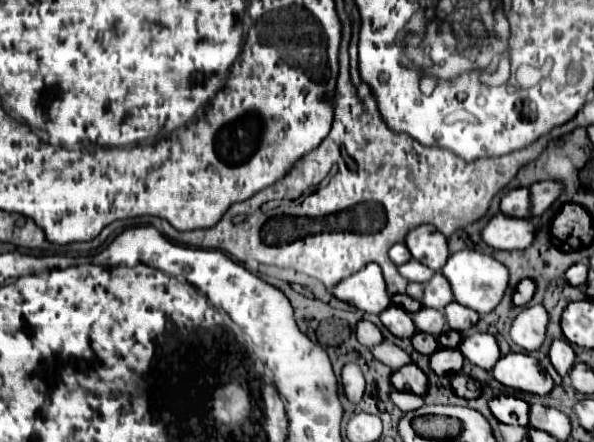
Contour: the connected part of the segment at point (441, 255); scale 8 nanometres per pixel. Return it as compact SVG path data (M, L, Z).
M419 225L411 229L405 237L405 245L411 251L413 259L421 261L433 271L439 271L449 257L447 237L439 233L433 225Z

